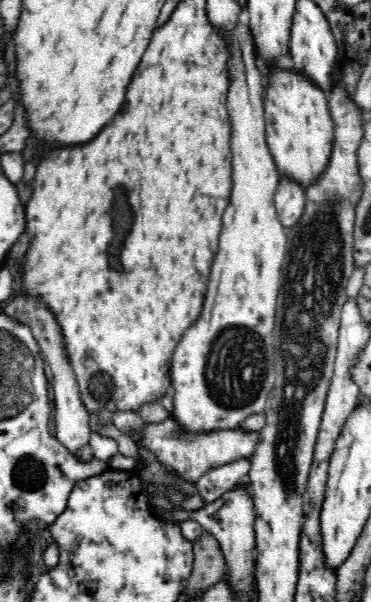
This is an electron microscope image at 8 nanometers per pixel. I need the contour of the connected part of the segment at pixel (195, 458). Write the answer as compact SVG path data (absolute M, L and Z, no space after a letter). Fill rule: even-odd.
M171 417L160 423L146 423L139 442L146 450L151 450L165 470L179 474L186 482L196 484L202 474L212 468L224 466L239 458L250 460L258 444L259 432L245 432L241 427L214 432L186 432Z

